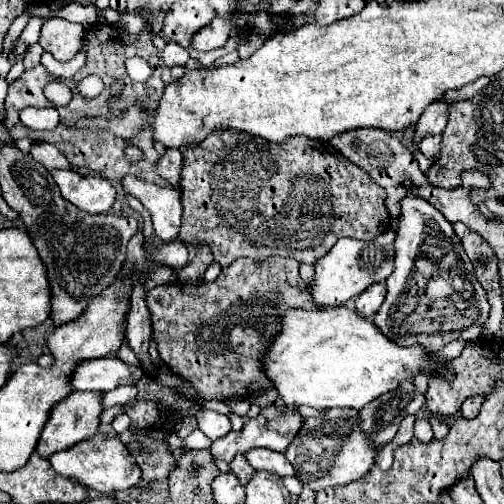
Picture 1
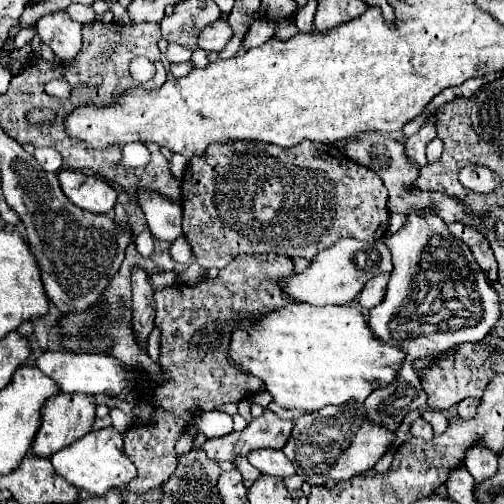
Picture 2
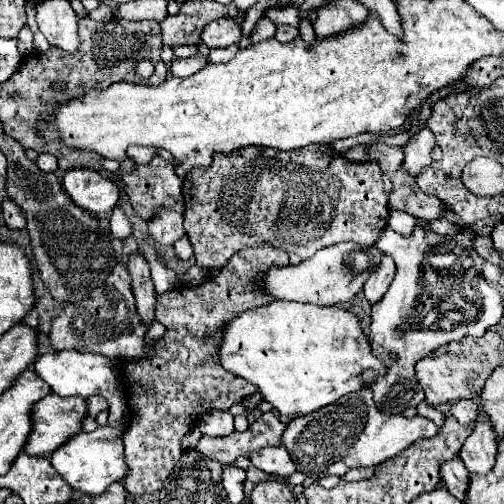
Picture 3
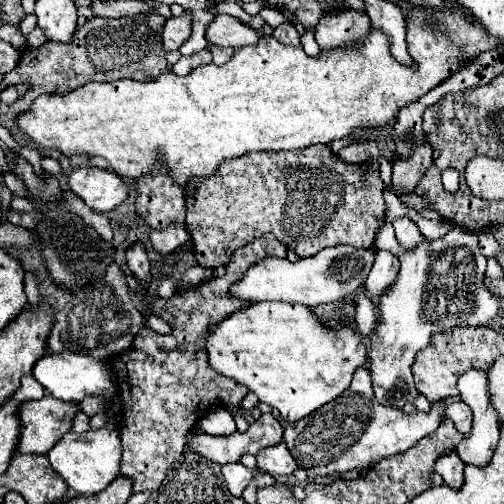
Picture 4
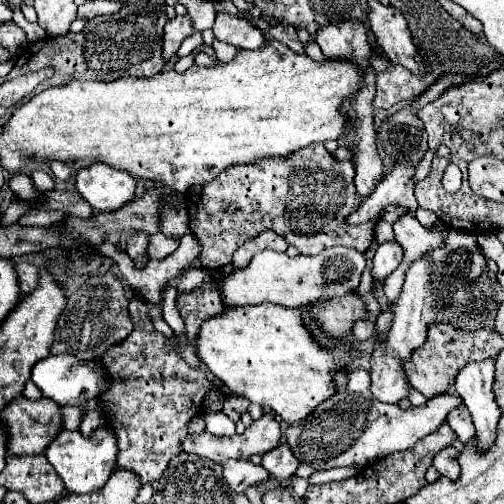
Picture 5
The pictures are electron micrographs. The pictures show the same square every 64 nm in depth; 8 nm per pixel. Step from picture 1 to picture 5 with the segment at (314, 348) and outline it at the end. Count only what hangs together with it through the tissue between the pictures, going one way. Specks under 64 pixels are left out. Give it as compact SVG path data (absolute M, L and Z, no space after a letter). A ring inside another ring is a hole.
M260 304L260 306L238 306L226 308L218 316L208 318L196 336L194 350L202 364L226 386L226 390L236 398L242 396L250 402L258 402L260 406L268 406L274 410L280 420L292 424L296 420L306 418L322 400L334 394L332 376L336 370L344 368L350 360L350 346L342 344L334 352L320 348L308 330L302 326L300 310L280 308L274 304Z

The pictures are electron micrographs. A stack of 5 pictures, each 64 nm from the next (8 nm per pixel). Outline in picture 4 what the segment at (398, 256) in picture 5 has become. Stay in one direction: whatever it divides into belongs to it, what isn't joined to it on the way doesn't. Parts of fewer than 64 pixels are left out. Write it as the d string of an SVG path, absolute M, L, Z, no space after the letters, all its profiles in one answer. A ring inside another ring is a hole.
M378 250L376 252L376 260L374 266L366 278L366 288L372 296L380 296L384 294L384 288L396 280L398 276L398 256L386 250Z

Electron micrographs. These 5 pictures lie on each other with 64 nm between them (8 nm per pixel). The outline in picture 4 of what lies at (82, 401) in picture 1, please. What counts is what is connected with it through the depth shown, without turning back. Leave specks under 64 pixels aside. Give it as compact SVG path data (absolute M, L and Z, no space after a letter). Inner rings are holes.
M52 396L30 400L20 404L20 440L16 452L22 454L46 454L64 432L70 430L74 414L80 404L64 404Z

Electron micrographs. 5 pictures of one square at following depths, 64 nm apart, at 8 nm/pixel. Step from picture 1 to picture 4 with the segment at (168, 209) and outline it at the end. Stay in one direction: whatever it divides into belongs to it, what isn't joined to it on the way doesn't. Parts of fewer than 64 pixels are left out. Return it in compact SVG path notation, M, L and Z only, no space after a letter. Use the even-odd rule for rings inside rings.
M172 224L172 228L166 228L164 232L152 230L152 248L160 256L168 256L170 252L178 250L188 240L188 230L180 224Z

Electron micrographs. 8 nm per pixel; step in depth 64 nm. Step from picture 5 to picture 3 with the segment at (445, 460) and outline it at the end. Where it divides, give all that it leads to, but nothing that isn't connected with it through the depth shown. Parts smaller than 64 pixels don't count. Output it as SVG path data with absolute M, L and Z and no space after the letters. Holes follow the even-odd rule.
M454 456L450 460L446 460L442 466L440 466L440 476L446 484L446 488L456 496L456 498L464 498L464 492L468 488L468 470L464 468L464 462Z

